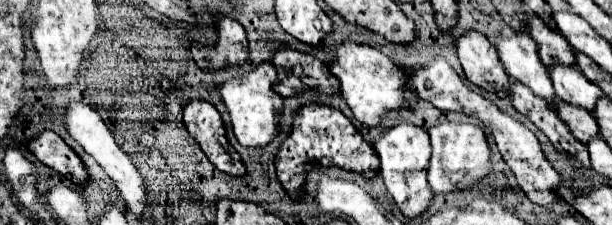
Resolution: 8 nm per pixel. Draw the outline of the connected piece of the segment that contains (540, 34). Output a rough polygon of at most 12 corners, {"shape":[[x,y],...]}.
{"shape":[[536,16],[528,34],[538,44],[540,60],[550,64],[574,64],[574,48]]}

